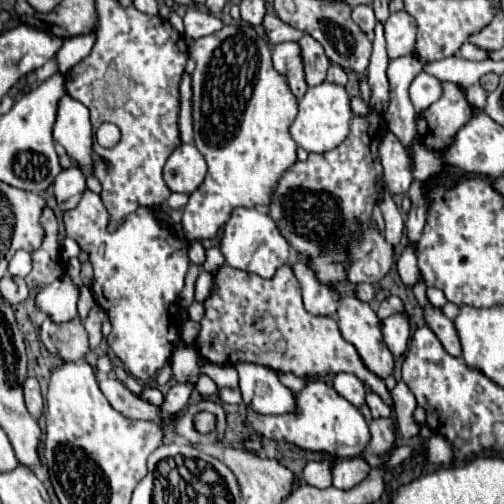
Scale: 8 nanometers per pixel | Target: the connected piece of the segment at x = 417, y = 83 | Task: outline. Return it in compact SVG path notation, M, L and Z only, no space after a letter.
M420 73L414 77L410 85L410 101L416 109L416 113L422 113L432 103L436 103L442 97L442 81L438 81L434 75Z

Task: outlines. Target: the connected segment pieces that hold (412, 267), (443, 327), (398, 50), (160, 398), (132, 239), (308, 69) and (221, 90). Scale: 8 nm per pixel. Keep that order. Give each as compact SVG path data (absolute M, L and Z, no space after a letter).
M408 243L406 251L400 255L396 265L398 265L398 273L404 281L404 285L412 287L416 283L416 279L420 279L420 271L418 271L418 265L416 265L416 247L414 247L414 243Z
M422 279L412 287L412 291L414 291L418 303L424 309L424 317L426 317L428 327L440 339L440 343L446 349L446 353L452 355L452 357L460 357L462 349L460 349L460 341L458 341L458 333L454 329L454 323L450 319L446 319L440 309L436 309L436 307L430 305L430 301L426 299L426 285L422 283Z
M406 11L392 13L384 23L384 37L390 59L412 55L416 43L416 21Z
M150 387L150 389L144 389L142 395L140 395L145 401L150 404L160 406L164 402L164 395L156 389L156 387Z
M90 189L84 191L76 209L64 213L64 225L68 237L76 239L78 245L90 253L94 265L92 295L102 307L112 323L112 333L108 335L110 349L122 359L130 375L140 381L148 381L158 373L158 369L172 357L172 351L178 343L178 323L180 323L180 305L178 295L184 287L184 275L188 271L188 245L176 237L170 227L164 227L148 207L140 207L128 215L116 231L108 231L108 213L102 199Z
M304 35L298 41L298 45L300 45L300 51L302 51L302 63L304 63L308 87L320 85L326 79L326 71L328 71L328 65L330 65L322 45L316 39L312 39L310 35Z
M242 21L224 25L220 31L216 31L216 35L200 37L190 47L190 59L196 61L196 71L192 73L194 143L208 163L208 175L204 183L190 195L190 201L184 209L182 231L188 241L214 239L228 223L236 207L268 207L282 175L298 161L298 147L290 137L290 125L298 115L298 101L288 91L284 77L274 71L270 53L272 51L266 39L258 35L254 27L248 27L248 23Z

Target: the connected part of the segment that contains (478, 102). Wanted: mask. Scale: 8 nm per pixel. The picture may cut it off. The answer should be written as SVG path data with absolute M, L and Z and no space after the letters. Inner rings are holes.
M480 87L464 89L462 93L464 93L470 107L474 107L474 109L484 109L486 107L486 91L484 89L480 89Z

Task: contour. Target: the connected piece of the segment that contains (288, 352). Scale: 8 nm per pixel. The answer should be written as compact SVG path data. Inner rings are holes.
M224 265L214 275L214 291L204 303L206 315L200 321L202 329L196 339L198 353L218 365L234 365L238 361L258 363L274 371L292 371L298 377L324 377L338 371L354 373L388 405L390 393L382 379L376 379L364 365L356 349L342 339L332 317L310 315L302 305L300 285L288 265L274 279L260 279L246 271L236 271Z

